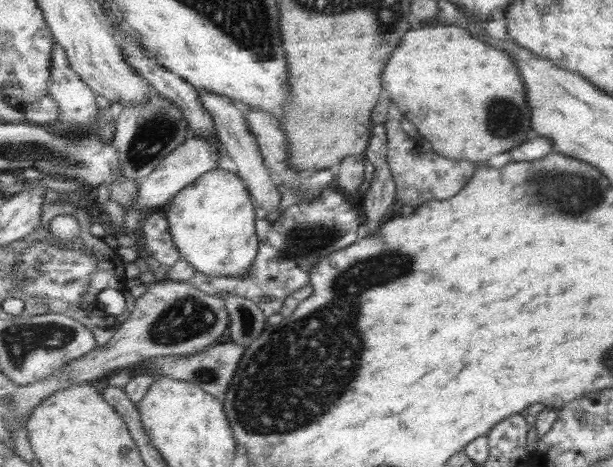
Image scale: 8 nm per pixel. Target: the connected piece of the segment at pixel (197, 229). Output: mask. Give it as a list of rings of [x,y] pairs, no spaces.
[[[223,168],[206,172],[179,191],[165,207],[170,233],[182,258],[196,271],[213,277],[244,277],[253,267],[261,241],[256,228],[255,207],[250,189],[238,173]]]

